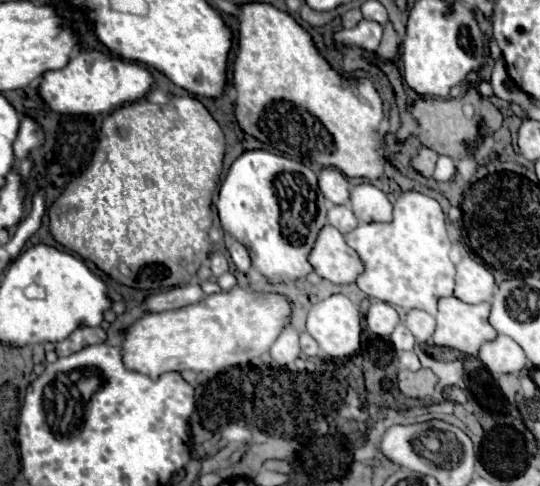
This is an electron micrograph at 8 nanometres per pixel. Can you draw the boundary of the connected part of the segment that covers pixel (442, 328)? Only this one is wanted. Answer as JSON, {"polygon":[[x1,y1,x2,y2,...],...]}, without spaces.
{"polygon":[[446,297,440,299,438,305,438,315,436,315,436,333,434,333,434,343,440,347,452,347,458,349,466,355,476,357,480,347,492,339,496,339,494,327,488,323,488,313,490,313,490,303,478,303,478,305,468,305,456,297]]}

